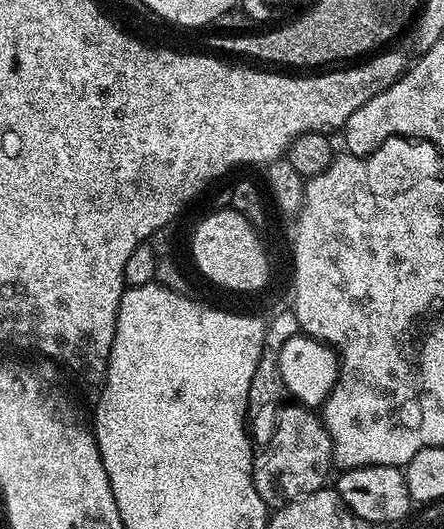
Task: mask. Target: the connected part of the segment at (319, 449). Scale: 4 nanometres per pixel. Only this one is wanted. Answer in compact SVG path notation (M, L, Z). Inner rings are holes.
M299 404L282 409L266 447L254 455L254 470L250 473L267 508L286 506L297 498L308 496L327 485L326 477L334 466L334 445L326 423L311 409Z

